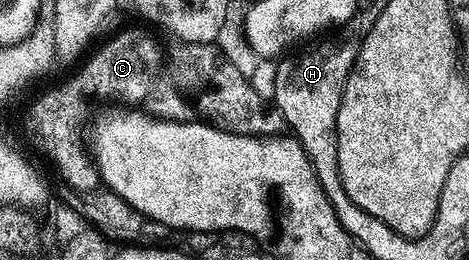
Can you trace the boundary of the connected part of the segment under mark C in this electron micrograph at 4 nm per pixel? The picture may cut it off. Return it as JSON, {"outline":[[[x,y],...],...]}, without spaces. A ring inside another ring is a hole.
{"outline":[[[123,28],[112,33],[100,50],[92,49],[78,67],[80,70],[72,78],[65,79],[60,86],[45,91],[27,114],[27,130],[31,133],[32,140],[51,157],[60,176],[73,189],[79,190],[75,192],[95,192],[101,186],[99,167],[89,153],[88,143],[87,146],[83,143],[83,125],[87,122],[83,114],[91,110],[87,102],[141,104],[155,65],[163,64],[165,60],[164,51],[163,54],[159,51],[159,42],[153,35],[146,34],[143,30],[129,29]]]}

